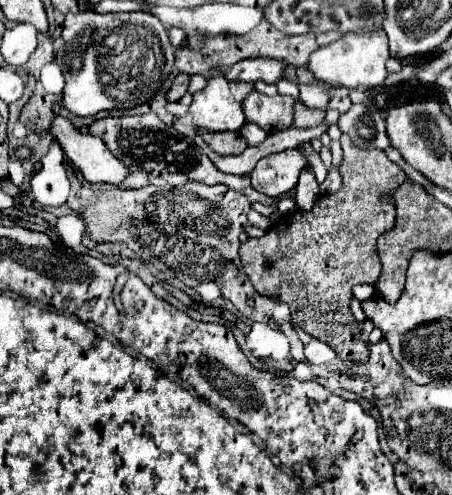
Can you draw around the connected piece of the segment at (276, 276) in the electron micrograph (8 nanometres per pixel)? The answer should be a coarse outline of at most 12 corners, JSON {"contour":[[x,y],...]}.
{"contour":[[340,138],[342,188],[240,246],[256,292],[366,362],[352,288],[382,270],[406,172]]}

